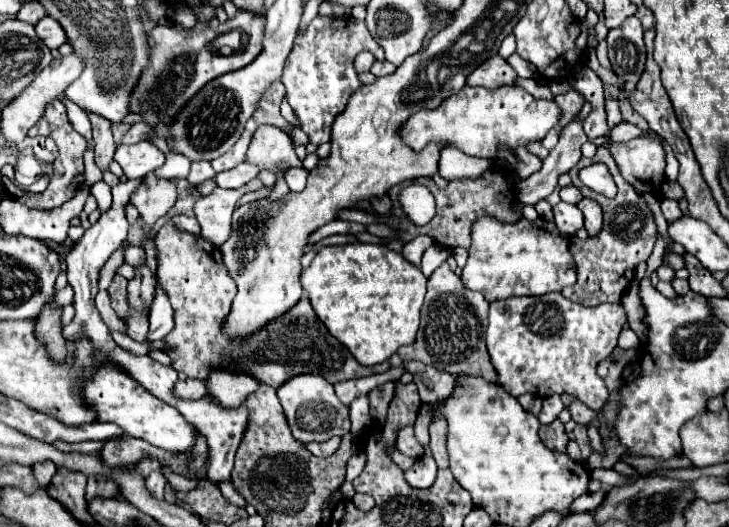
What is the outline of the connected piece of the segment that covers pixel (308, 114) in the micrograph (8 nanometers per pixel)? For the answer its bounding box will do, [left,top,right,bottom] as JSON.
[282,16,382,146]

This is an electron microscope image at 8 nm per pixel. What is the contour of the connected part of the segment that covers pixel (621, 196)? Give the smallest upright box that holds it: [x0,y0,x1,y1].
[564,146,656,306]

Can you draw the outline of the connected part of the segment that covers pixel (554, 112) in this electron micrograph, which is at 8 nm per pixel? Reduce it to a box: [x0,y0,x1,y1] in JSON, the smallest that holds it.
[398,84,560,160]

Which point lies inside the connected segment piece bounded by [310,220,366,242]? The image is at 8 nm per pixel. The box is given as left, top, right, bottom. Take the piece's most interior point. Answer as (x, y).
(336, 226)

